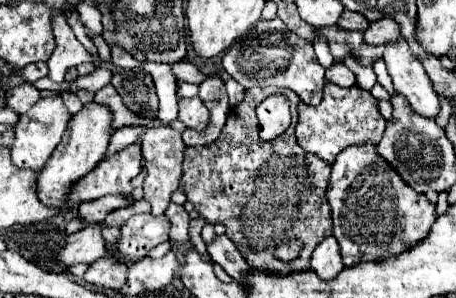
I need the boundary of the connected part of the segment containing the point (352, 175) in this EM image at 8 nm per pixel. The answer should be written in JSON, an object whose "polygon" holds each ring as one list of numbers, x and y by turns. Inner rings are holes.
{"polygon":[[363,145,363,149,351,147,339,153,331,167,327,201,333,215,333,235,341,247,345,267,359,265,363,261,383,261,387,257,397,257,425,239,437,219,435,205,425,195,419,195,411,187,403,185,403,179,375,153,375,145]]}

